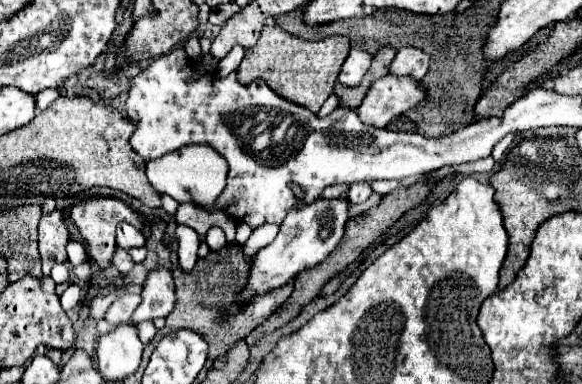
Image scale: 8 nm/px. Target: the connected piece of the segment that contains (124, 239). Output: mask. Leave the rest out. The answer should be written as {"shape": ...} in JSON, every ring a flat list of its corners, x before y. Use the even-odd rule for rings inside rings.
{"shape":[[120,221,118,223,118,237,116,237,116,243,118,247,122,249,128,249,128,247,140,247,144,245,144,235,140,229,136,229,132,223,128,221]]}

